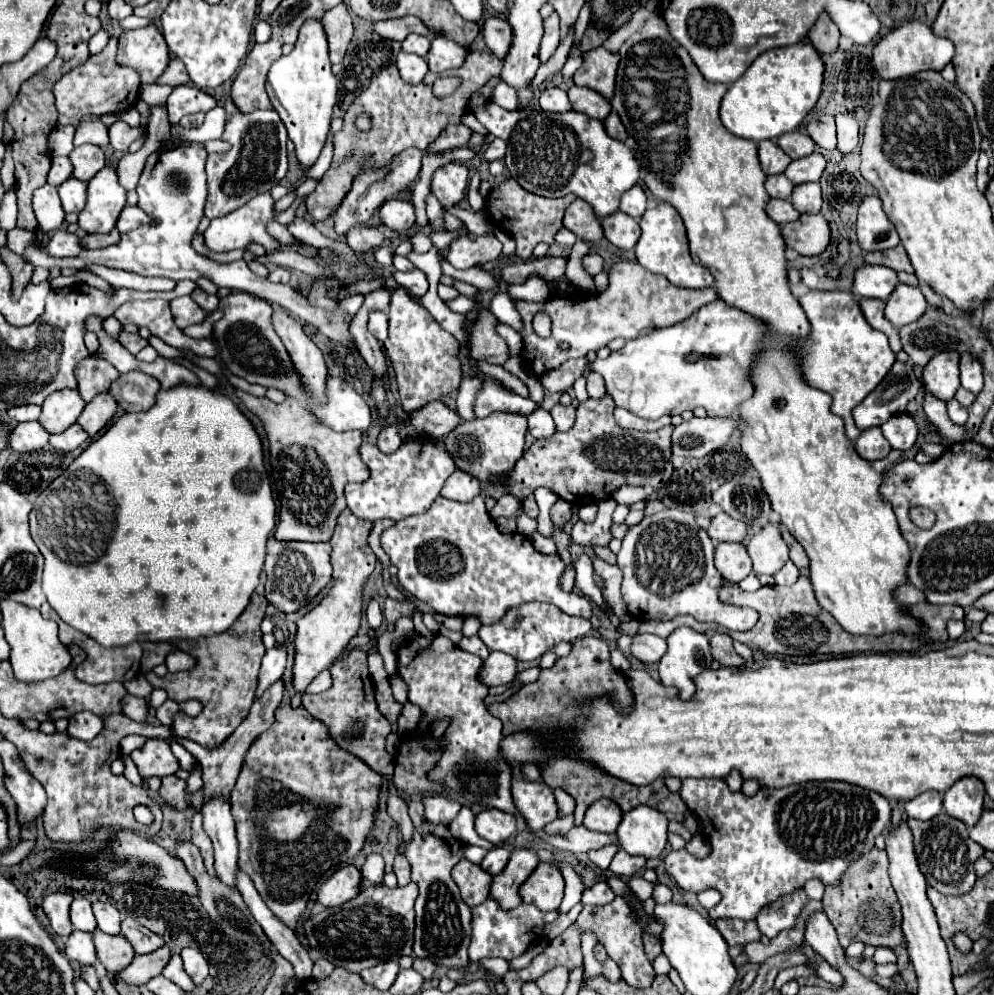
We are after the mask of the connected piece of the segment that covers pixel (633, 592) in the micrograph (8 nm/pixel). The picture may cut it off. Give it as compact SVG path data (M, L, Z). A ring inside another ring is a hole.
M664 509L630 527L622 539L618 567L624 573L622 597L636 619L670 621L676 615L692 615L696 621L724 625L732 631L748 631L758 621L754 609L728 605L718 599L722 575L714 567L714 543L696 525L692 513ZM676 549L684 553L676 553Z

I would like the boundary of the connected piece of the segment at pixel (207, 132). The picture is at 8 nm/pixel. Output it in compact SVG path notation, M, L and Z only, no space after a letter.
M216 107L212 111L206 113L204 123L193 130L185 130L180 125L171 127L171 135L178 139L186 139L186 141L196 141L196 143L204 143L210 139L220 139L224 133L224 121L226 121L226 113L224 109Z

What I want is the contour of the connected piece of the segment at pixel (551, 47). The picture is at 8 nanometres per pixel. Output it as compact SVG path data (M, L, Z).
M552 13L548 19L544 19L544 37L542 37L542 45L540 45L542 63L546 63L554 55L558 43L560 43L560 27L558 27L556 13Z

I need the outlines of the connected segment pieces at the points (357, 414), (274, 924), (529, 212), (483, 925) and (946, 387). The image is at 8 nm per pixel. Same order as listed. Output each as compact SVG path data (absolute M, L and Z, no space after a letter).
M328 377L328 405L314 409L314 415L336 431L366 431L372 421L372 413L362 395L342 379Z
M238 869L236 871L236 889L240 891L244 903L248 905L252 917L256 919L256 923L262 927L262 931L268 935L268 939L272 941L272 945L276 947L276 951L286 957L292 965L294 965L294 973L298 979L310 977L312 973L312 957L308 955L308 951L302 947L302 943L298 941L296 933L282 923L264 903L264 899L258 895L252 879Z
M506 179L502 181L498 187L494 187L490 191L490 195L486 197L486 219L494 225L500 227L502 231L506 231L510 237L514 237L516 241L516 255L524 261L530 259L532 249L538 243L554 243L554 235L556 231L562 227L562 217L566 207L574 201L576 197L564 197L564 199L546 199L546 197L536 197L534 193L528 193L526 189L522 189L516 181Z
M488 898L484 903L472 907L472 941L468 955L472 963L478 963L484 957L502 957L514 959L524 953L532 943L538 943L544 937L544 925L552 923L558 917L556 911L540 911L536 905L520 903L518 907L504 911L498 901Z
M940 351L924 367L924 375L922 375L924 387L942 401L952 399L956 389L960 387L958 361L960 355L956 351Z

